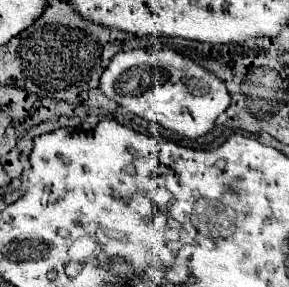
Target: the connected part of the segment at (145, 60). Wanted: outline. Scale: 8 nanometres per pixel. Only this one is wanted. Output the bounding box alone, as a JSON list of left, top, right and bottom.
[100,48,230,138]

